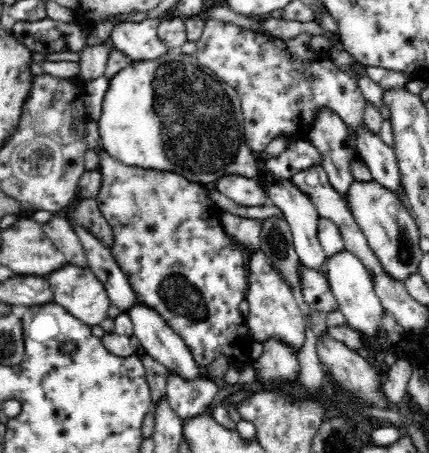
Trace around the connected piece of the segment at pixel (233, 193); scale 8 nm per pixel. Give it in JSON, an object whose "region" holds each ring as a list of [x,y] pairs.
{"region":[[[228,174],[218,178],[211,188],[225,194],[230,200],[242,206],[264,206],[270,200],[267,191],[262,188],[260,181],[256,179],[247,179],[246,177]]]}

